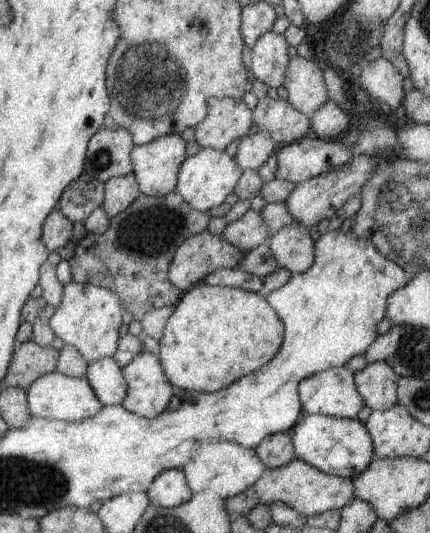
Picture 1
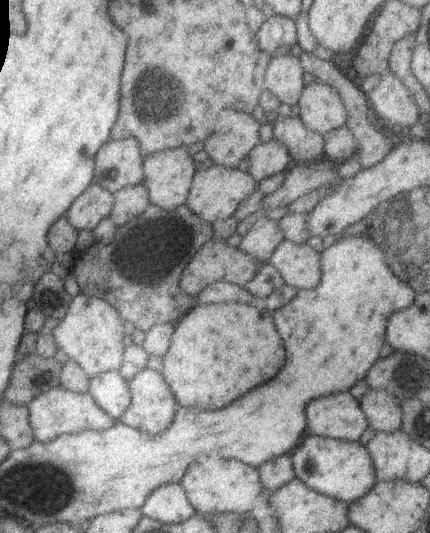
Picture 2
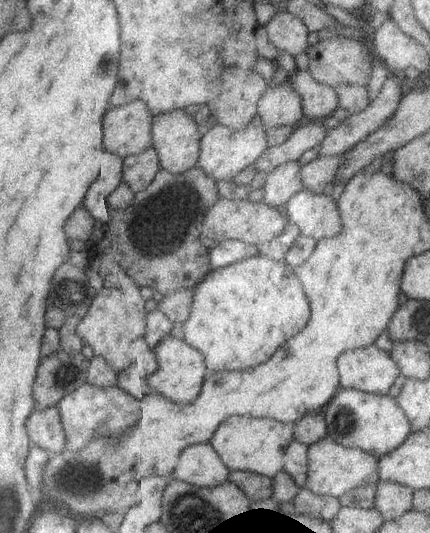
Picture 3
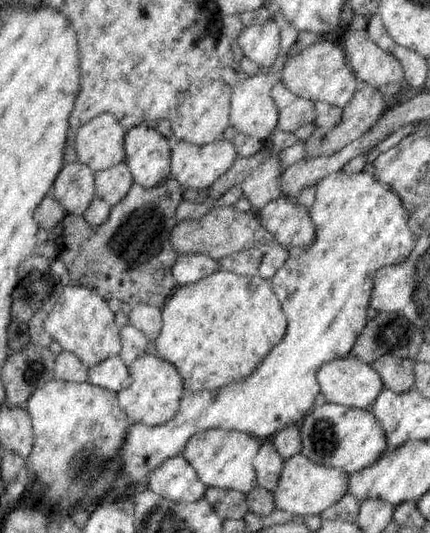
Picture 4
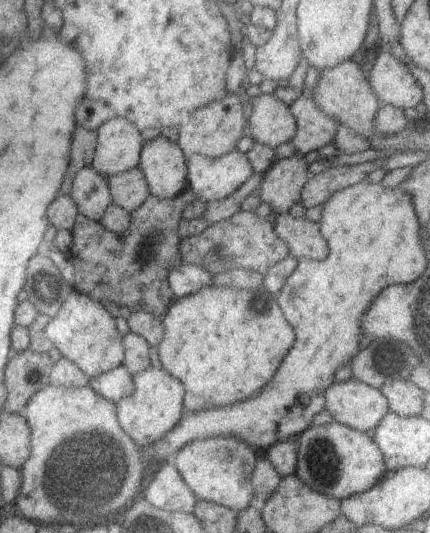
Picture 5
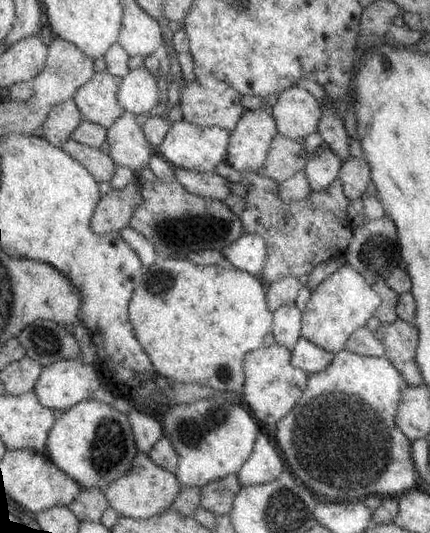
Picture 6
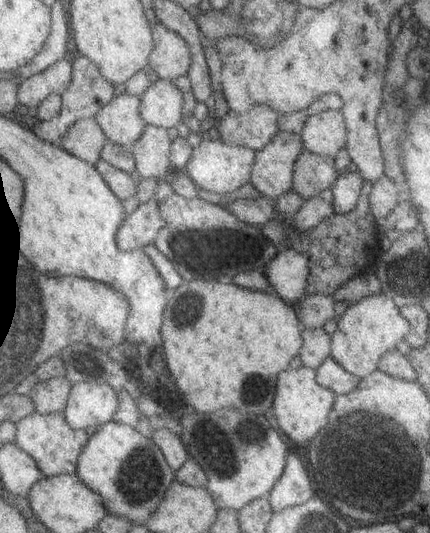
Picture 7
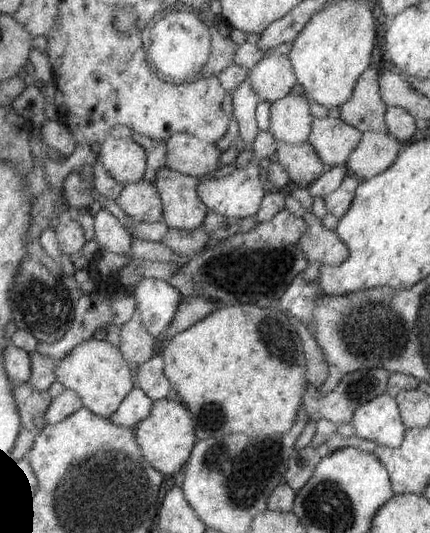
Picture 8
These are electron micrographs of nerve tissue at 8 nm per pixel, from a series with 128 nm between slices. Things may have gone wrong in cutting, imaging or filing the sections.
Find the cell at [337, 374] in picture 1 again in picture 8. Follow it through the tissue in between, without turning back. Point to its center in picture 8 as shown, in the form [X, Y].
[378, 420]

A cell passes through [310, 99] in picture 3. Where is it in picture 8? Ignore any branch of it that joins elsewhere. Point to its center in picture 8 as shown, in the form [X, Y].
[332, 140]

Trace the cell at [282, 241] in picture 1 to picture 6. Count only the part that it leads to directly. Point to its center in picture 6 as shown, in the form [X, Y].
[114, 212]

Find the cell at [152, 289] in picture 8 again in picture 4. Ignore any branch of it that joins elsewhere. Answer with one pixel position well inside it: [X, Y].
[188, 269]

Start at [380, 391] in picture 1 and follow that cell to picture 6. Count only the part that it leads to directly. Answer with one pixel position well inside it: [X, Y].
[19, 378]

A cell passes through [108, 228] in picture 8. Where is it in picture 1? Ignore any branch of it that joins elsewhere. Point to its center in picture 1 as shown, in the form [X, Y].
[78, 200]

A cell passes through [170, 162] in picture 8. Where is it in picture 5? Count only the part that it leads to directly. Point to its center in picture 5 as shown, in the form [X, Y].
[212, 131]

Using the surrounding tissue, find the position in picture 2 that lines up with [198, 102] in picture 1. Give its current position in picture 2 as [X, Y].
[206, 117]

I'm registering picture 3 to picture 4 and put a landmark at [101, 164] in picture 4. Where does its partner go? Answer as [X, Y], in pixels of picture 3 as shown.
[130, 149]

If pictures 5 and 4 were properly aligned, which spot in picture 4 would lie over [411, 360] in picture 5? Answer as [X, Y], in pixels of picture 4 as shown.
[407, 337]

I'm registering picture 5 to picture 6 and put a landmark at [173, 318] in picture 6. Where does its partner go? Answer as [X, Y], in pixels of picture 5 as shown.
[250, 345]

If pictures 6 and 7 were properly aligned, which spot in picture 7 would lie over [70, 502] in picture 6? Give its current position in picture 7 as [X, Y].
[99, 520]

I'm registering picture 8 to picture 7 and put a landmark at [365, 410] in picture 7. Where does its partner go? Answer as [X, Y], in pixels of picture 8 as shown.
[101, 444]

